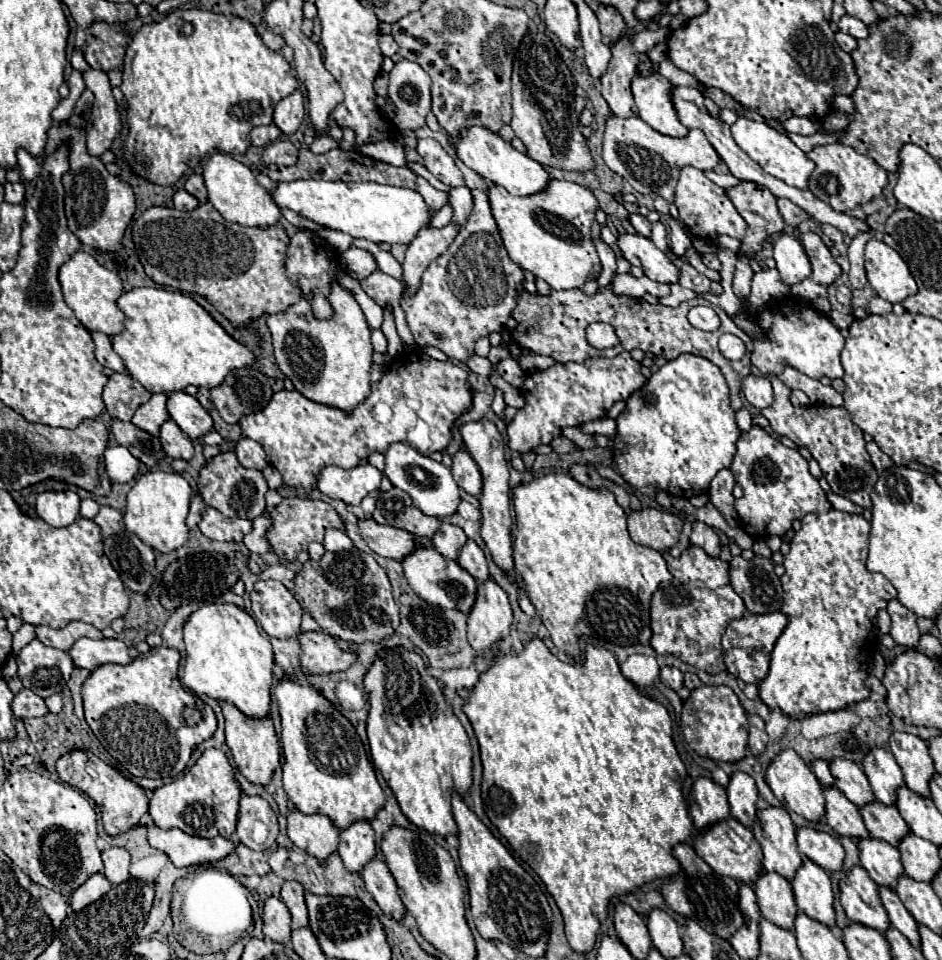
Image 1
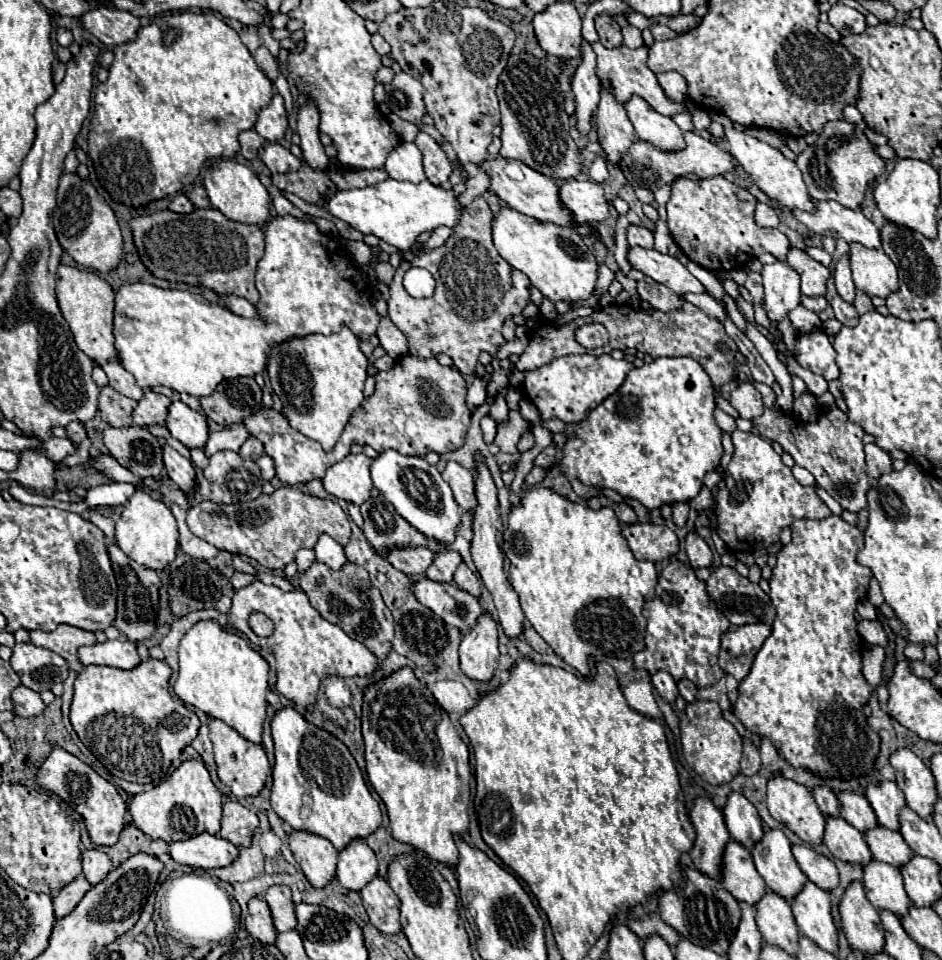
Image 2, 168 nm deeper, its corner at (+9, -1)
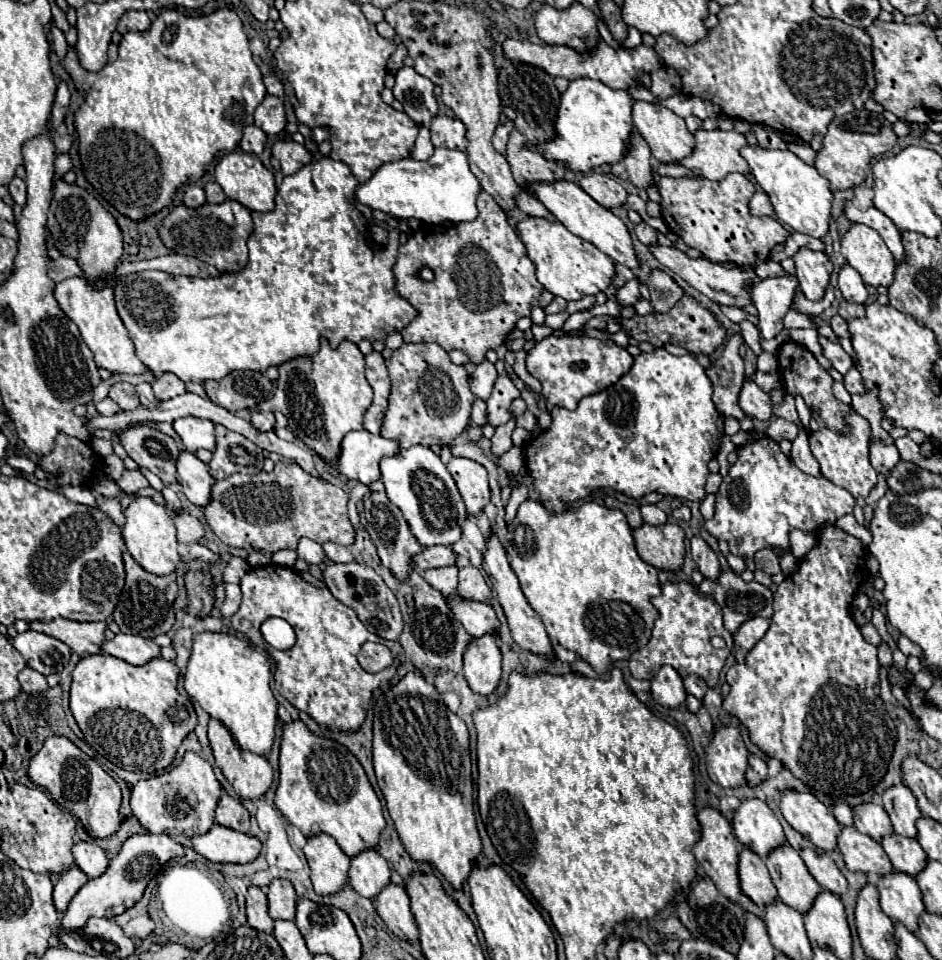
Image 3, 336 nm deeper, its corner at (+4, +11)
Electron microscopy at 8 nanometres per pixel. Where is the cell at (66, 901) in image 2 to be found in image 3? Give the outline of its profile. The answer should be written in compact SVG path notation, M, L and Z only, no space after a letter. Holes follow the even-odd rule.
M73 866L69 868L67 872L61 874L59 882L55 884L55 890L53 890L53 902L55 902L55 908L59 912L65 912L67 910L67 904L71 902L71 898L81 890L81 886L87 882L87 874L81 872L81 868Z

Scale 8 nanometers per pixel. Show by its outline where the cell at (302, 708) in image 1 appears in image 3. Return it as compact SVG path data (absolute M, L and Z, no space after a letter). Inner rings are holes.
M301 720L283 724L279 770L281 770L281 776L279 776L279 786L275 792L275 806L305 836L313 836L319 832L331 834L347 856L355 856L367 848L377 848L379 832L385 828L383 804L381 804L379 796L375 794L373 786L369 784L369 778L367 778L363 766L343 744L339 744L331 738L313 734L307 728L307 724Z

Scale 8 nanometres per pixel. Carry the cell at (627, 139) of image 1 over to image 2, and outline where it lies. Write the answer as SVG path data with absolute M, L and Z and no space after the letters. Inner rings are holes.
M686 132L686 148L680 152L656 152L656 148L652 148L652 144L644 144L642 140L636 140L632 144L632 148L628 150L628 156L624 156L620 168L634 188L644 186L644 188L650 188L652 192L656 192L660 186L664 186L680 176L694 174L694 176L706 180L706 178L716 178L716 176L734 172L736 158L730 152L722 150L718 144L704 140L700 134Z

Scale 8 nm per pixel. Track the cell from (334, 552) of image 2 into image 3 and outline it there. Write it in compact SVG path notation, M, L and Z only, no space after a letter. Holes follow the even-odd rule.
M325 542L325 544L323 544L323 550L325 550L325 556L327 556L331 562L351 562L351 560L353 560L349 548L343 546L343 544Z

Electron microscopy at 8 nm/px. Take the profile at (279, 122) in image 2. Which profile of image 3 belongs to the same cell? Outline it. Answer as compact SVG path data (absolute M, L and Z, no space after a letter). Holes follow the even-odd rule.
M265 96L255 110L255 124L271 136L283 132L287 126L285 96Z

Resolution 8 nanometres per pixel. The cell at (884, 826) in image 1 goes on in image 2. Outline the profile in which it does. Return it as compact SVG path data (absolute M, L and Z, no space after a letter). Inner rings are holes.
M876 826L874 830L868 830L864 836L866 836L866 842L870 846L872 856L880 862L902 868L914 856L910 846L900 836L900 832L892 832L884 826Z

